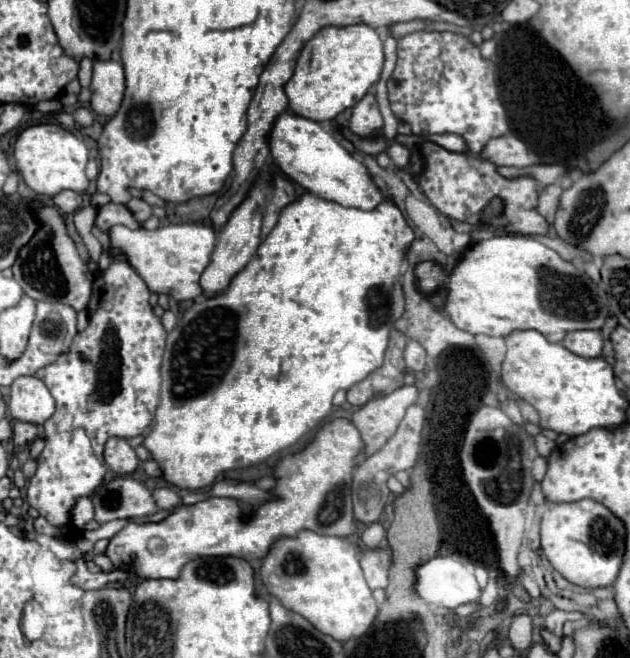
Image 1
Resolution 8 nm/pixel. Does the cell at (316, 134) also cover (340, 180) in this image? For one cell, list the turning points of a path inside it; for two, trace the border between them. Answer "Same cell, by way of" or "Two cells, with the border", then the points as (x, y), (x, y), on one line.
Same cell, by way of (336, 153)

